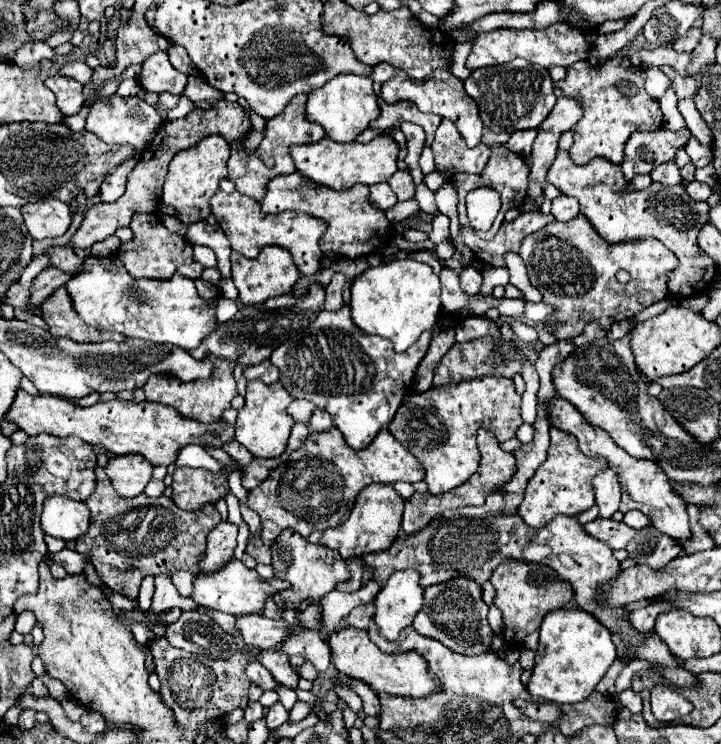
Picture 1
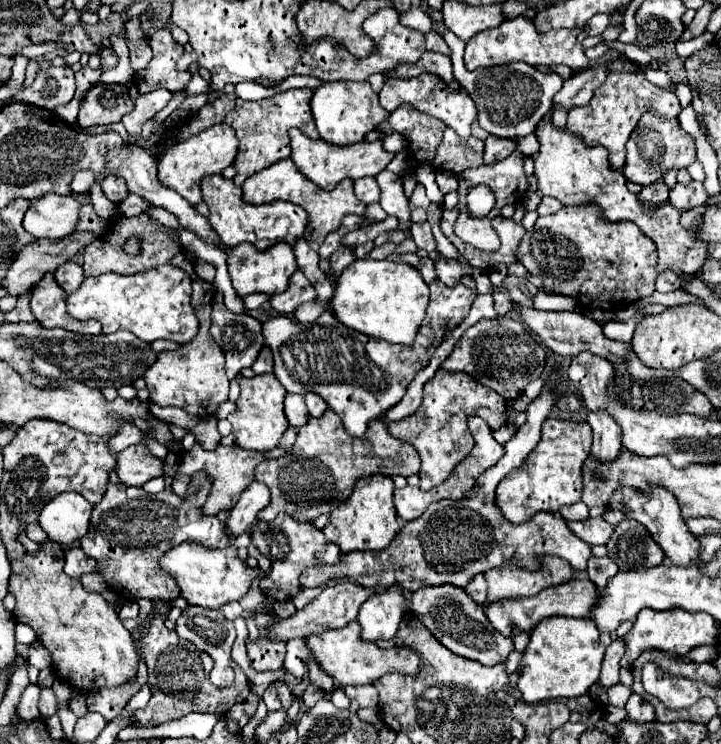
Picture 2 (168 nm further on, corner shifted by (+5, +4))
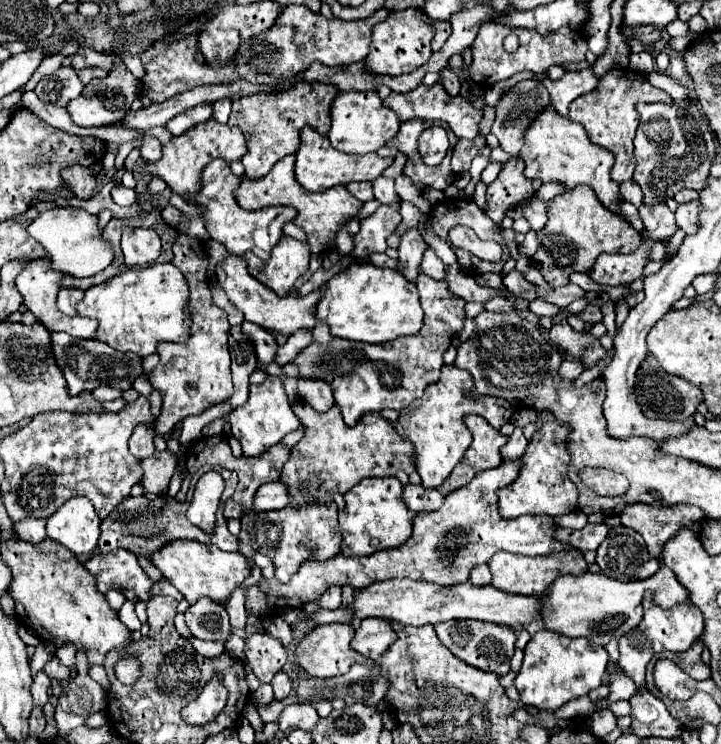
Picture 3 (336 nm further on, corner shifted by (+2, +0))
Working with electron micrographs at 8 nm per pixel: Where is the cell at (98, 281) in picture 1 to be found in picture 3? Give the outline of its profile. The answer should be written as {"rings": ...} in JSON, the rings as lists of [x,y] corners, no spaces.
{"rings":[[[154,263],[146,269],[128,269],[122,275],[116,275],[100,285],[90,287],[84,295],[84,299],[78,303],[78,315],[92,317],[100,323],[94,339],[104,341],[118,351],[132,351],[132,353],[146,357],[150,353],[156,353],[158,343],[164,343],[164,341],[186,343],[190,339],[192,313],[190,313],[188,301],[190,301],[190,291],[188,291],[188,283],[186,283],[182,271],[178,267],[174,267],[172,263],[162,263],[162,265]]]}

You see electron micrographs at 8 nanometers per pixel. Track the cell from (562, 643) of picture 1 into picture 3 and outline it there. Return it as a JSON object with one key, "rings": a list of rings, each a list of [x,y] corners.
{"rings":[[[538,631],[524,649],[524,663],[516,675],[516,689],[524,705],[538,709],[558,709],[564,703],[588,695],[602,685],[608,665],[608,653],[604,647],[590,643],[586,637],[566,637],[556,631]]]}

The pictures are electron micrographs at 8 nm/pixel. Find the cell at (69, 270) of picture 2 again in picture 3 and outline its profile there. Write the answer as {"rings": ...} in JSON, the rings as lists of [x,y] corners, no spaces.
{"rings":[[[60,289],[58,293],[58,309],[66,315],[76,315],[76,305],[82,301],[84,291],[82,289]]]}

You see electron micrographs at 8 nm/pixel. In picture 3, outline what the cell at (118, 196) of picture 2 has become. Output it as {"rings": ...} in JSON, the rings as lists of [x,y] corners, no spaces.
{"rings":[[[116,185],[112,189],[112,199],[114,199],[114,203],[118,203],[122,207],[130,207],[136,201],[136,191],[128,189],[124,185]]]}

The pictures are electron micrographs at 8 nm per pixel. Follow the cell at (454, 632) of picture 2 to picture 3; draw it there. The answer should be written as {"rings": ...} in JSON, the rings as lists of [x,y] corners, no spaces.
{"rings":[[[452,619],[446,623],[436,623],[434,631],[444,647],[448,647],[464,663],[478,667],[482,671],[494,671],[496,675],[506,675],[510,671],[510,659],[514,653],[516,633],[508,627],[498,627],[496,623],[474,621],[474,619]]]}

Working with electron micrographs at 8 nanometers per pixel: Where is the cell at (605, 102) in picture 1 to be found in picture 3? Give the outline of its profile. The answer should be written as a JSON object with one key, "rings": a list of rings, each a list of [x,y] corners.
{"rings":[[[614,69],[610,73],[606,73],[600,81],[598,81],[598,87],[578,99],[574,99],[574,103],[570,105],[570,119],[580,123],[590,141],[600,145],[600,147],[606,147],[608,151],[614,153],[616,157],[616,163],[612,167],[612,181],[616,183],[622,183],[622,181],[628,181],[632,179],[632,173],[634,173],[634,153],[632,153],[632,139],[634,139],[634,133],[636,133],[636,127],[640,123],[640,115],[636,111],[636,103],[654,103],[654,101],[664,101],[664,103],[670,103],[672,97],[662,91],[662,89],[656,89],[648,77],[640,71],[632,71],[632,69]]]}

